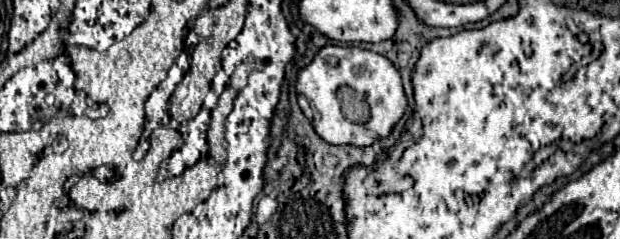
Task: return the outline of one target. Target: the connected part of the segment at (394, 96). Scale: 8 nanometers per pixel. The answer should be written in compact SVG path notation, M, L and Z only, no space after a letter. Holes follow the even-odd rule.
M325 45L317 51L313 61L299 69L295 91L299 99L299 107L307 119L311 119L315 131L333 145L371 145L379 137L387 137L399 117L405 113L407 97L401 85L401 75L393 67L389 59L379 53L365 51L353 45ZM349 85L357 93L365 97L369 103L369 121L367 123L351 123L343 117L341 105L337 101L337 87Z

